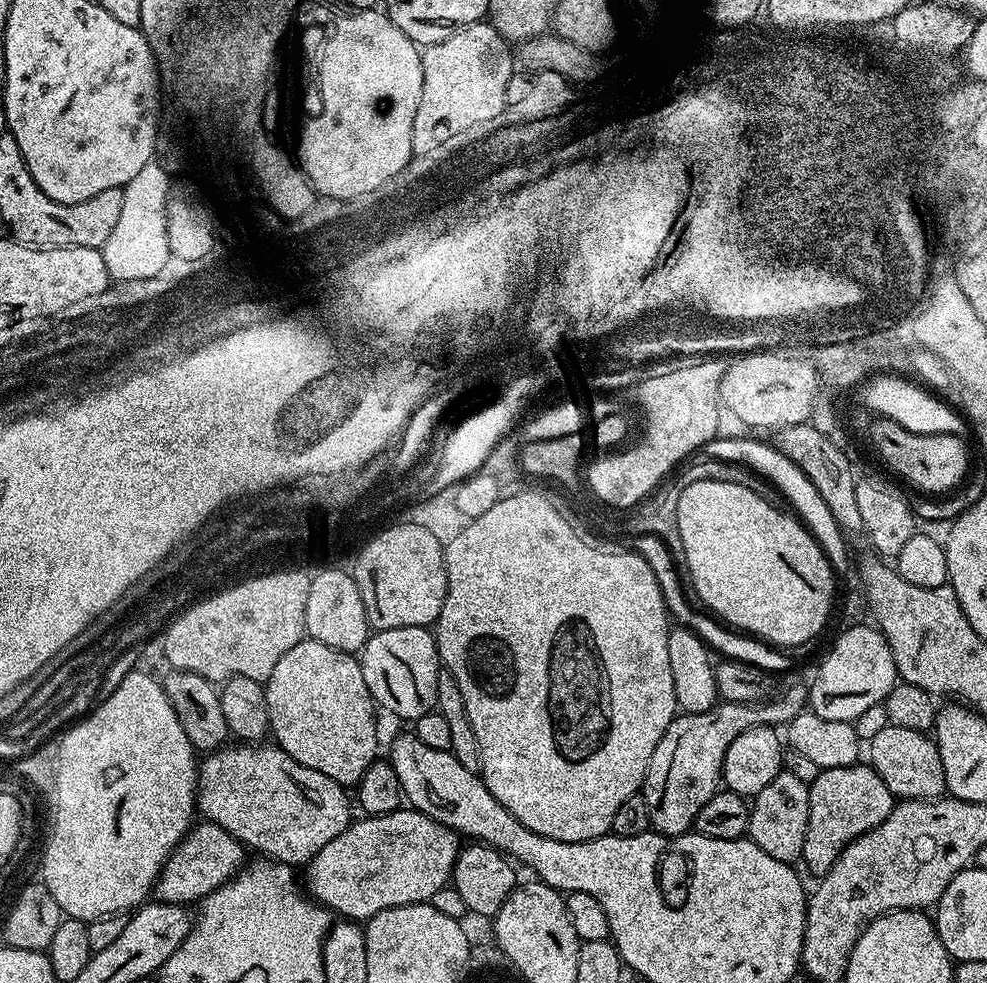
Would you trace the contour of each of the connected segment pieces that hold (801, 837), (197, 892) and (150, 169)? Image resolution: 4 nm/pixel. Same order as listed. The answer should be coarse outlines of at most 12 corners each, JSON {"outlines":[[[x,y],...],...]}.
{"outlines":[[[781,770],[751,801],[747,839],[770,858],[804,855],[808,785]],[[211,822],[188,829],[156,879],[161,904],[195,905],[245,863]],[[150,162],[124,184],[102,249],[113,281],[161,269],[169,173]]]}

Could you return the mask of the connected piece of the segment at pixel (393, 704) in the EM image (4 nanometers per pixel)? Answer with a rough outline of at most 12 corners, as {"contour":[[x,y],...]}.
{"contour":[[428,628],[373,631],[358,659],[373,701],[408,722],[435,709]]}

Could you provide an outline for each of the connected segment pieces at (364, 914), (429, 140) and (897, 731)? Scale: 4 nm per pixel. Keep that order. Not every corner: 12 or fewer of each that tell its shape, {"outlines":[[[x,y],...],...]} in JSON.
{"outlines":[[[402,806],[308,861],[311,899],[366,922],[427,904],[462,840]],[[477,22],[423,49],[413,153],[502,112],[509,41]],[[889,724],[866,760],[900,800],[945,795],[927,732]]]}

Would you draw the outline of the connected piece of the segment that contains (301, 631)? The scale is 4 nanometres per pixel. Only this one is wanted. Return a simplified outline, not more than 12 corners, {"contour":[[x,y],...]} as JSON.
{"contour":[[304,577],[201,605],[172,629],[178,671],[267,681],[305,639]]}

